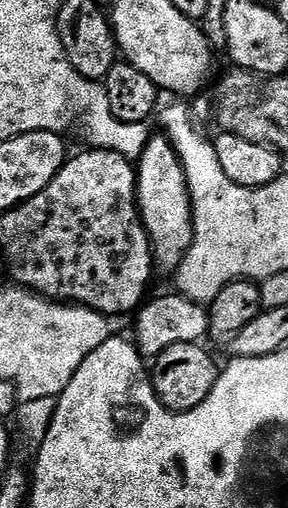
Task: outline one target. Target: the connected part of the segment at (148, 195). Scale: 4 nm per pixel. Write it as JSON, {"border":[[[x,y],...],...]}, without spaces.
{"border":[[[163,135],[149,136],[144,154],[139,159],[136,169],[136,205],[140,209],[144,230],[148,232],[148,241],[152,245],[155,268],[175,271],[194,239],[192,196],[188,194],[182,163],[174,147]]]}

